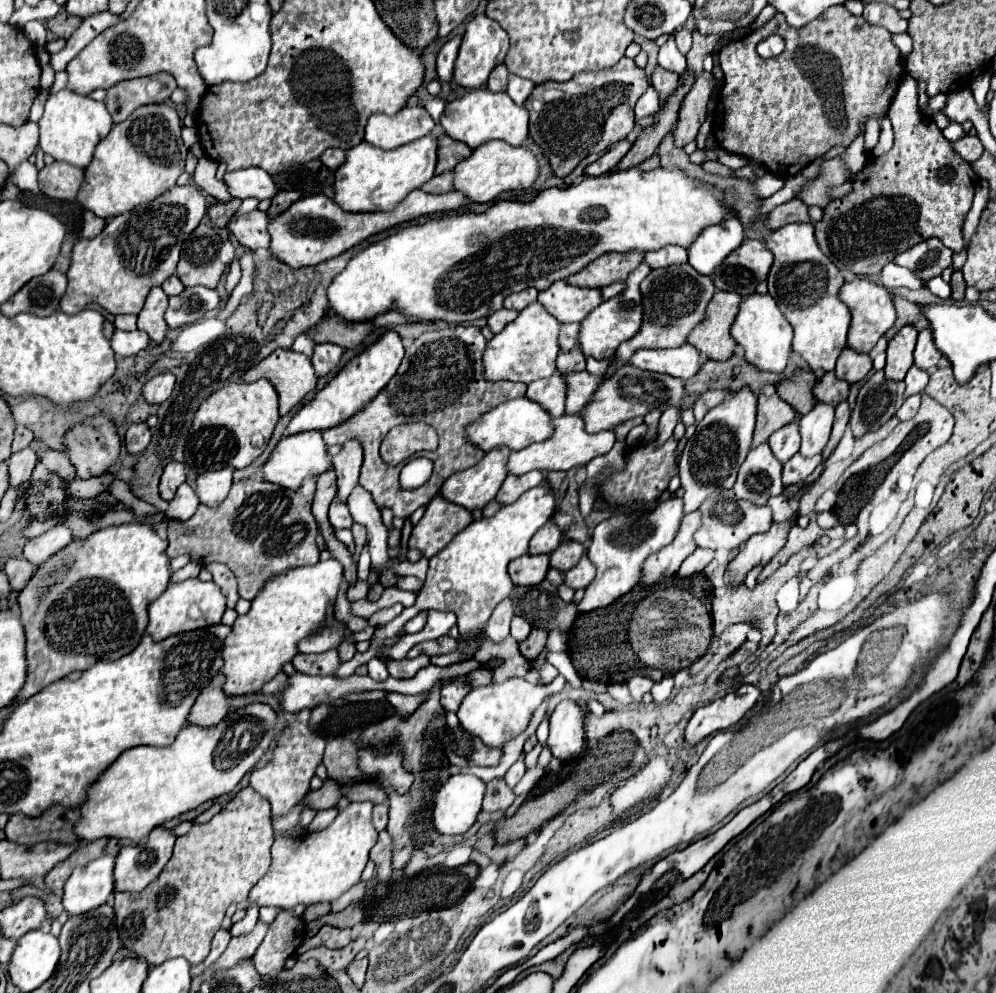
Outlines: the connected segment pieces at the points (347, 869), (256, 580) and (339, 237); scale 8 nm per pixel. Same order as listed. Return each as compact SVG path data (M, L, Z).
M350 803L346 809L338 813L338 817L322 831L318 833L306 833L298 839L276 835L276 841L272 845L272 865L268 873L256 883L252 889L248 903L256 901L260 907L264 905L276 905L280 909L292 909L294 905L314 905L314 903L330 903L336 897L340 897L344 891L354 887L368 863L368 853L378 841L378 833L372 827L372 803Z
M242 479L232 485L226 501L216 507L198 505L196 513L184 521L168 523L168 555L190 555L200 565L224 563L238 579L238 593L252 601L264 579L294 567L316 565L320 549L316 545L316 519L310 511L316 483L304 479L300 489L288 491L274 483Z
M420 189L412 191L396 209L392 211L378 211L378 213L346 213L342 211L332 199L324 195L308 195L292 203L286 211L276 215L268 221L268 233L270 233L270 251L276 259L282 263L288 263L292 269L318 265L322 261L328 261L330 257L338 257L340 253L348 251L350 247L362 243L370 235L376 235L380 231L386 231L398 223L410 221L414 217L430 215L430 213L444 213L458 209L466 203L466 197L460 197L458 191L448 191L440 195L424 193Z

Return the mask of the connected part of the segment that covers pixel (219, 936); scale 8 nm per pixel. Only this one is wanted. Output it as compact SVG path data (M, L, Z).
M220 929L216 933L211 943L210 953L208 954L208 957L206 957L206 959L203 961L205 968L216 962L216 960L227 948L231 938L232 935L230 930Z

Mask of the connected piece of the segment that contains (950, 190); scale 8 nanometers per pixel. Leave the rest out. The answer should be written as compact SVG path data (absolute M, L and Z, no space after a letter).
M904 75L904 83L900 83L890 109L894 131L892 149L880 157L870 157L866 167L852 177L852 191L842 199L830 201L828 207L824 207L824 217L816 223L816 241L824 255L828 255L838 269L848 269L854 275L878 275L898 253L930 237L938 237L954 253L964 249L962 225L972 207L978 175L970 163L952 151L950 141L944 139L936 123L920 113L916 81L912 77Z

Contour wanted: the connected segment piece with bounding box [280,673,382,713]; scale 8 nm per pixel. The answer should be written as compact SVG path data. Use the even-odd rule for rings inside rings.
M294 673L288 679L288 687L280 693L280 707L288 713L296 713L302 709L312 709L320 703L336 703L350 691L368 691L382 689L380 681L370 677L352 675L348 679L332 677L312 677L304 673Z

